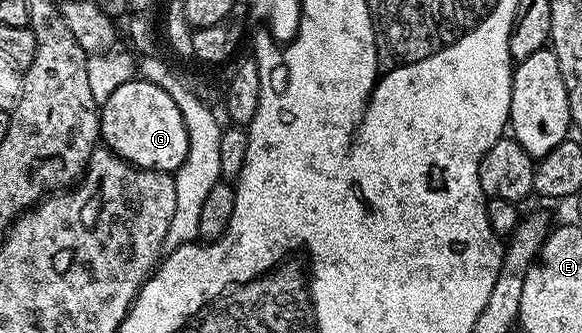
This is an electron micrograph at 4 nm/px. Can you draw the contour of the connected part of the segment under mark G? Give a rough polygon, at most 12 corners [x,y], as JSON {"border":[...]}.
{"border":[[142,80],[101,104],[106,149],[174,172],[189,148],[173,96]]}

